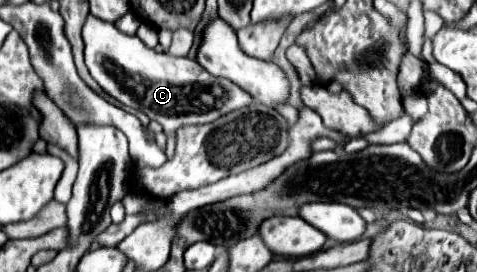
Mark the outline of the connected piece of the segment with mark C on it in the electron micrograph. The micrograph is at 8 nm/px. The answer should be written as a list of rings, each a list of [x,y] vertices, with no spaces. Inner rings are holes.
[[[87,18],[83,26],[85,64],[97,84],[121,104],[141,110],[163,126],[163,132],[173,132],[183,124],[207,124],[221,114],[245,108],[253,102],[249,92],[243,92],[231,80],[211,76],[191,58],[175,58],[165,52],[147,48],[137,36],[119,32],[111,22]]]

